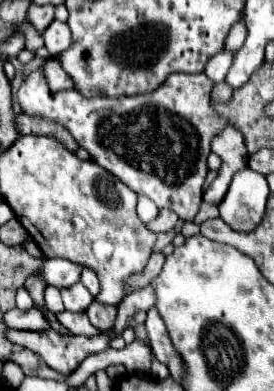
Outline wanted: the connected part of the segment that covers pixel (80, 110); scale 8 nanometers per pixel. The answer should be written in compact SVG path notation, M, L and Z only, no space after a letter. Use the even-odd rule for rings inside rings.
M39 70L31 72L21 88L19 88L19 104L25 114L41 116L65 124L69 132L75 136L81 148L89 150L91 158L103 166L107 172L117 176L123 184L127 184L137 194L149 196L159 208L171 208L177 212L181 220L193 220L199 212L201 204L201 188L207 176L207 156L211 152L211 138L221 132L221 128L229 126L213 108L209 106L213 82L205 74L173 74L167 76L165 84L155 92L129 96L129 98L85 98L75 90L51 92L47 80ZM127 102L127 114L119 112L119 106Z

